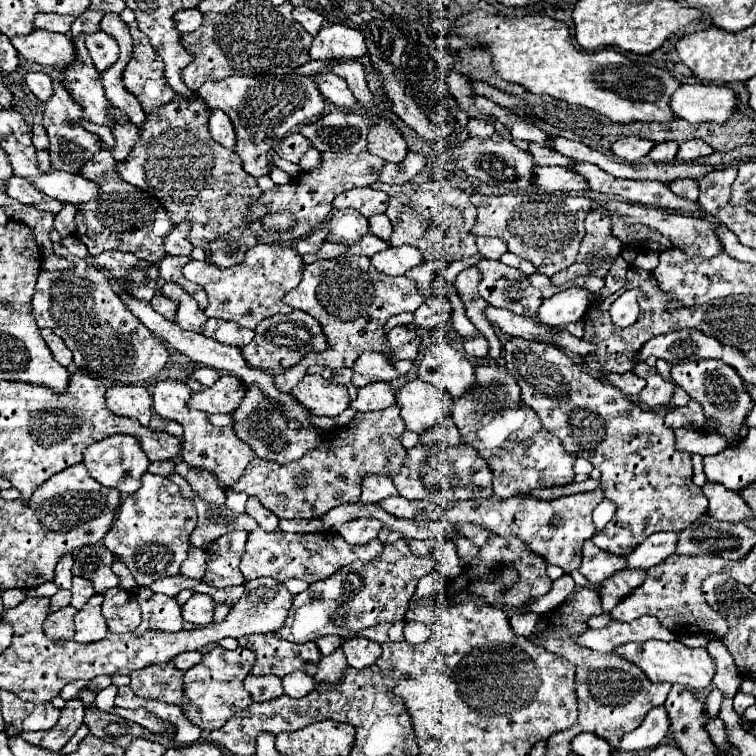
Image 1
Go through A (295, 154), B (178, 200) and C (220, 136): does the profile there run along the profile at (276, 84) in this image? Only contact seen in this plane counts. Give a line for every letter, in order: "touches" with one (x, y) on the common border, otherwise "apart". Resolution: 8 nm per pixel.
A: touches (284, 138)
B: touches (242, 166)
C: touches (231, 122)

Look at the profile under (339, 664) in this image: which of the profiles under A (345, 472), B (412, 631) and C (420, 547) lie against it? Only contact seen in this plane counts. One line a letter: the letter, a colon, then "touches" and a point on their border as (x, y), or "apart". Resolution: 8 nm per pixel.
A: apart
B: apart
C: apart

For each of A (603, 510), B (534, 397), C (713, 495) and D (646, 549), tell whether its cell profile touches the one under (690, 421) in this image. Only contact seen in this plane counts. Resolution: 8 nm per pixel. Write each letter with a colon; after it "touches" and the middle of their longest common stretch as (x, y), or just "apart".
A: apart
B: touches (667, 425)
C: apart
D: apart

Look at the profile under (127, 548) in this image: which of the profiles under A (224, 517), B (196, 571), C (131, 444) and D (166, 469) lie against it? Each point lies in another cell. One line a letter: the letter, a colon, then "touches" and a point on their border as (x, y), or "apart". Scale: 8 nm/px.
A: touches (192, 505)
B: touches (184, 560)
C: touches (140, 483)
D: touches (158, 474)

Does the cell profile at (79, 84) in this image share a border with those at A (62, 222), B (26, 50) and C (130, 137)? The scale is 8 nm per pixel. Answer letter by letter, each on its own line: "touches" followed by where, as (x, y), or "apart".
A: apart
B: touches (77, 55)
C: touches (115, 118)

